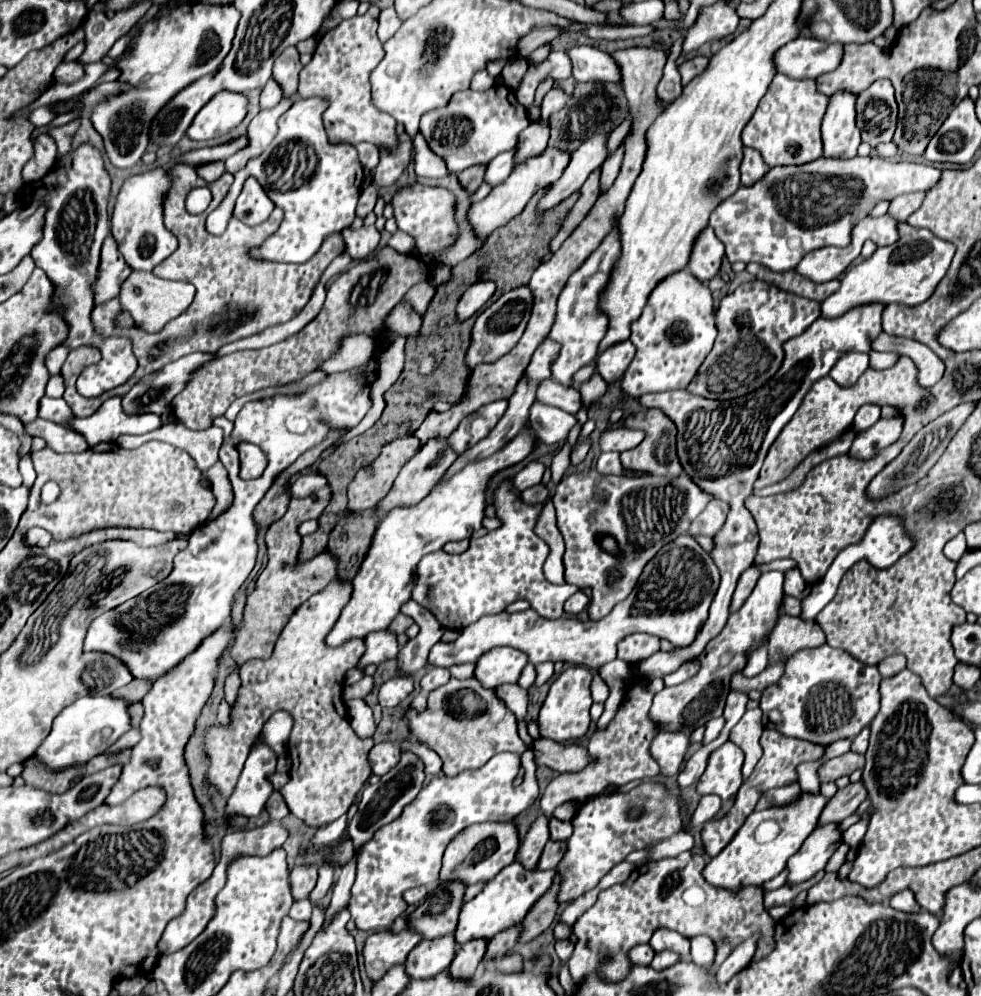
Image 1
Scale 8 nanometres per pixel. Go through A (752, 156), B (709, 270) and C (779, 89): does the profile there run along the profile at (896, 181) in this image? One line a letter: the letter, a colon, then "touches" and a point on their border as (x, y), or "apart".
A: touches (756, 180)
B: touches (717, 238)
C: touches (795, 164)

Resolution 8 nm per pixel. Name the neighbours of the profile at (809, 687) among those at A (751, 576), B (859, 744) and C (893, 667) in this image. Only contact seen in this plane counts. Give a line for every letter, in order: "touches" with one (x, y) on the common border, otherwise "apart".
A: apart
B: touches (860, 731)
C: touches (879, 672)

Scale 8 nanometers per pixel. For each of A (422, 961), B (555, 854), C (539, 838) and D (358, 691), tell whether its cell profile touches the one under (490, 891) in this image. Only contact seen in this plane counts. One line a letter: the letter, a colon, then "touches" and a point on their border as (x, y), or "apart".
A: touches (454, 941)
B: touches (544, 869)
C: touches (523, 865)
D: apart

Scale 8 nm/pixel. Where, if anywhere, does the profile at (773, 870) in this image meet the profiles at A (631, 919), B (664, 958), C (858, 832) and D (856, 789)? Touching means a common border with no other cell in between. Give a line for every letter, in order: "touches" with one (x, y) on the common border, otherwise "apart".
A: touches (723, 888)
B: apart
C: apart
D: touches (821, 812)

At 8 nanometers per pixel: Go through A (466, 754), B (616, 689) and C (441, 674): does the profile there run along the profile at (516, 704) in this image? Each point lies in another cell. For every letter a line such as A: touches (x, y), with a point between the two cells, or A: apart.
A: touches (513, 713)
B: apart
C: apart

